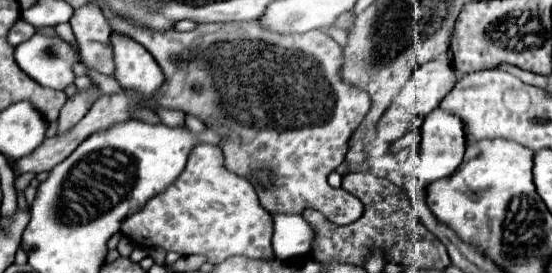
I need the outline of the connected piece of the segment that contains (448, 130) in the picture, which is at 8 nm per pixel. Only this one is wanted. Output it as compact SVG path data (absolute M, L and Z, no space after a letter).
M435 109L433 113L429 113L429 117L425 117L425 123L421 127L421 147L417 149L417 153L411 159L413 161L411 173L423 183L431 183L431 181L437 181L439 177L447 177L463 161L465 149L467 149L467 143L465 143L463 123L457 121L457 117L453 117L441 109Z

